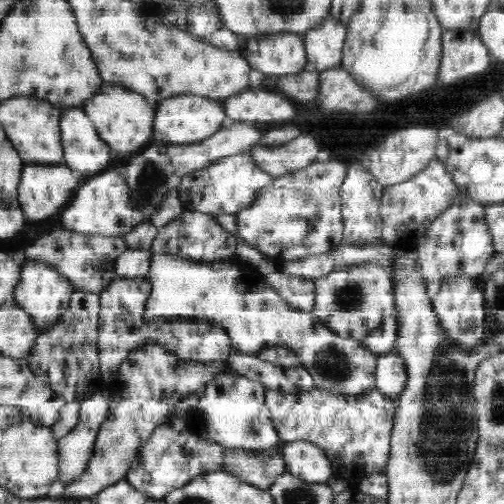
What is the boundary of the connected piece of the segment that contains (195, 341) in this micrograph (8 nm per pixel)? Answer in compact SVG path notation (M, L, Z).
M146 277L116 278L100 295L100 322L98 330L99 371L105 388L109 387L117 369L132 352L148 346L160 346L169 354L188 363L215 363L226 361L234 350L230 336L224 329L212 324L211 330L202 330L198 322L178 322L176 319L146 320L148 298L152 284Z

